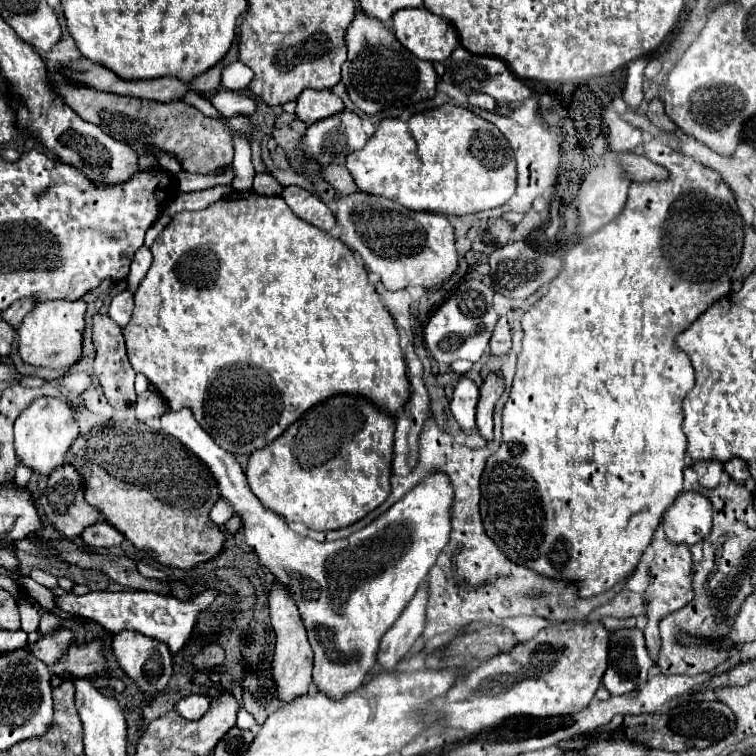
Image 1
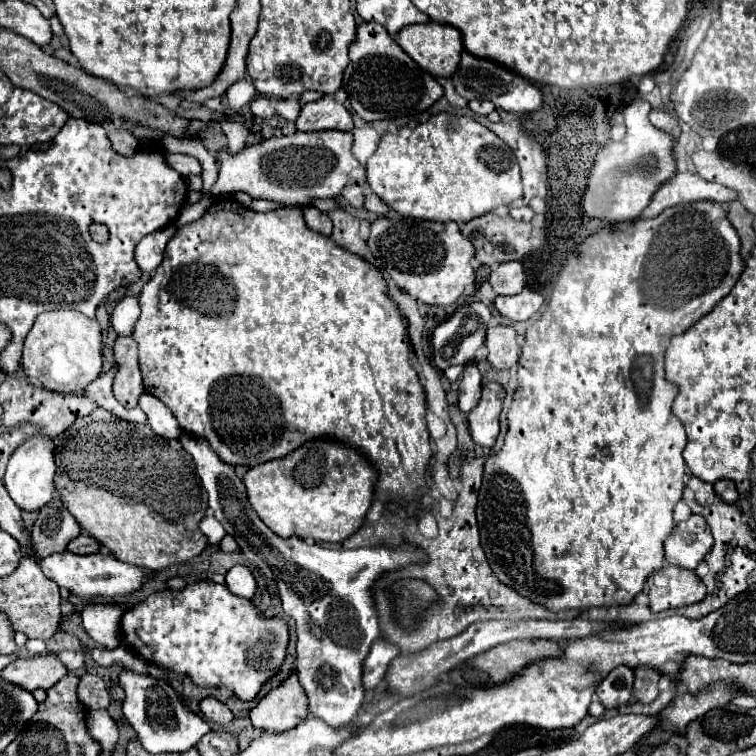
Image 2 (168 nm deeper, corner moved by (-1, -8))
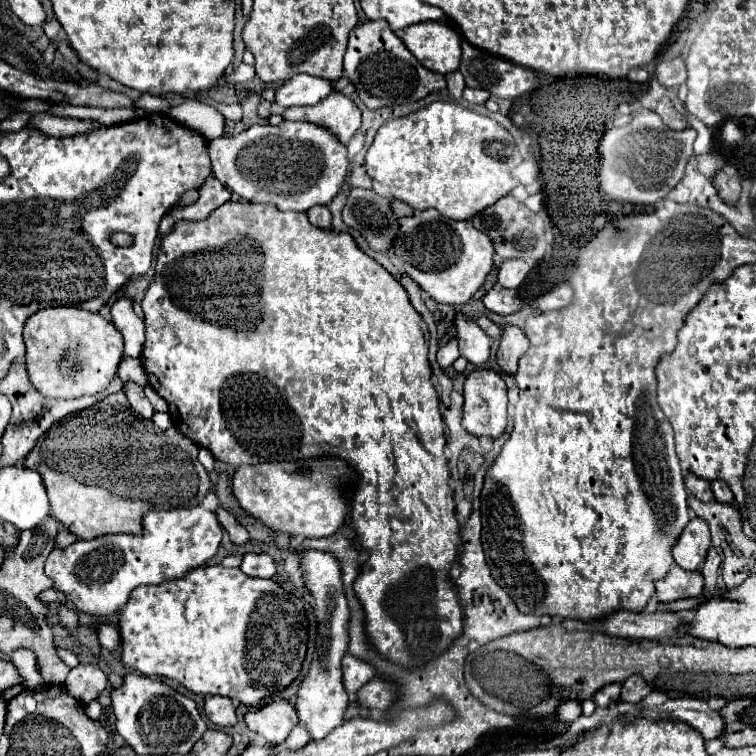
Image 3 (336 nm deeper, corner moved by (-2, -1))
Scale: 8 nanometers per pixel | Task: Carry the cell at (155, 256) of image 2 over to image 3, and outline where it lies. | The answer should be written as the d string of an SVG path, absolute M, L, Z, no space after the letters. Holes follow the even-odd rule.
M215 176L205 180L205 184L201 186L199 194L201 196L199 196L199 200L195 204L191 204L191 206L177 206L175 210L171 210L161 220L159 236L167 236L173 230L173 226L177 222L181 222L181 220L203 220L203 218L207 218L215 208L219 208L221 204L225 204L231 198L229 190Z

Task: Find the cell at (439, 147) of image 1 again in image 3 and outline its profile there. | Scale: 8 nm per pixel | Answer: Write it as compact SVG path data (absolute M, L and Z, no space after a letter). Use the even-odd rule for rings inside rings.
M433 102L405 118L385 122L367 150L365 166L373 180L385 184L393 198L403 200L413 210L435 208L447 218L469 220L489 204L495 204L499 198L507 196L519 184L519 180L513 176L513 170L517 164L521 164L521 160L523 158L511 134L493 118L481 116L451 102Z

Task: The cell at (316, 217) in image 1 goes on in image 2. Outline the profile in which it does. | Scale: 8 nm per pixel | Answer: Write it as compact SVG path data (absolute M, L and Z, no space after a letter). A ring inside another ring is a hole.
M310 207L310 209L304 211L304 221L306 221L306 225L310 229L314 229L314 231L326 235L326 237L332 233L332 221L330 221L330 217L326 213L318 211L316 207Z

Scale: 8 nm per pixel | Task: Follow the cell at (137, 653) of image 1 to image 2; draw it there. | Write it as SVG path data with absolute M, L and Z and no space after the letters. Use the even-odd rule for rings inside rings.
M124 669L120 673L120 687L126 693L122 701L122 713L134 727L142 749L152 755L184 753L192 749L198 743L198 739L202 739L202 735L210 731L210 725L196 711L186 707L174 693L174 689L162 679L154 679L150 675L138 675L134 671Z

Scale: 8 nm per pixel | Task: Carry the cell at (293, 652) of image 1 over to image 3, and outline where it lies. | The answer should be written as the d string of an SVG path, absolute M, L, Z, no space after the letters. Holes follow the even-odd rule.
M273 700L265 708L249 710L245 722L251 732L263 736L267 742L279 744L299 724L299 716L289 700Z

